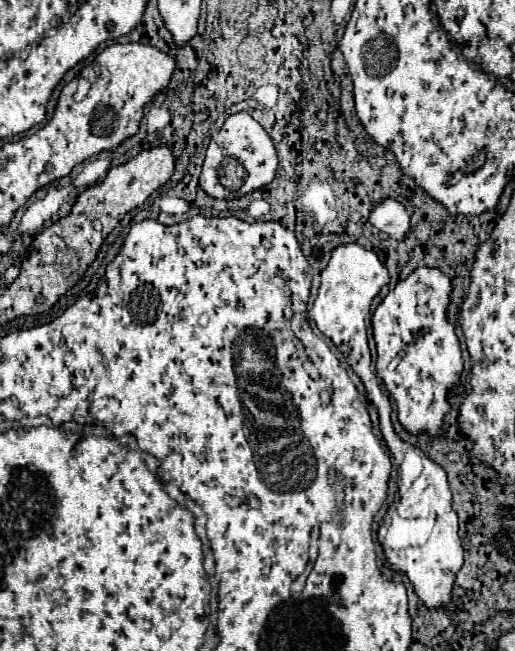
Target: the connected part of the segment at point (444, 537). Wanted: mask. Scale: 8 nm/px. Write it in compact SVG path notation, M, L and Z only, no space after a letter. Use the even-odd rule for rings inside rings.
M437 464L437 470L431 474L419 476L413 484L413 492L399 496L399 500L389 508L383 526L379 528L379 542L385 544L385 534L387 528L391 524L393 514L401 516L401 518L433 518L435 526L433 532L427 540L425 546L421 548L409 548L409 550L387 550L385 558L389 562L389 566L397 572L405 572L405 576L409 578L409 582L413 584L415 594L419 596L419 600L427 606L427 608L443 608L451 602L451 588L455 582L455 574L461 570L463 566L463 542L459 537L459 526L457 526L457 514L451 508L451 492L449 492L449 482L447 482L447 474L445 470Z

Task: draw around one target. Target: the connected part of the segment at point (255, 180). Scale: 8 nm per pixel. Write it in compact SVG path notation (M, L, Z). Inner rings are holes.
M237 112L225 120L225 124L217 134L213 134L207 146L199 186L211 198L229 200L229 194L241 198L271 184L271 180L275 178L275 170L277 170L277 152L269 134L257 120L251 118L249 112Z

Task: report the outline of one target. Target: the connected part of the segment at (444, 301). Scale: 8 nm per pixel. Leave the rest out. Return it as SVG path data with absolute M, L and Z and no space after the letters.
M421 266L417 268L413 274L409 274L403 282L399 282L387 296L385 300L377 306L377 310L373 312L373 336L375 336L375 344L377 344L377 374L381 376L385 388L389 390L389 394L393 396L395 404L397 404L397 418L401 422L401 426L409 432L409 434L423 434L427 432L429 436L441 436L443 434L443 418L447 416L447 412L451 410L451 404L449 404L449 396L457 396L457 394L463 394L465 388L461 384L461 374L463 374L463 356L461 356L461 348L459 348L459 338L455 334L455 328L453 324L447 320L447 308L449 308L449 302L451 302L451 290L453 290L453 284L451 280L437 268L427 268L427 266Z

